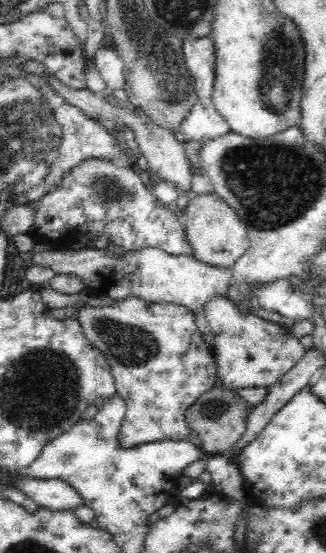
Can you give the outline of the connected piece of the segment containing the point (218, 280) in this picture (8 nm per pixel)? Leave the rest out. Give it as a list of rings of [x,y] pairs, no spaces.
[[[91,244],[69,252],[62,252],[60,247],[36,253],[33,263],[52,269],[56,275],[71,274],[80,277],[86,284],[88,295],[110,297],[118,301],[138,297],[144,303],[183,307],[195,315],[202,314],[212,299],[224,297],[230,300],[229,288],[233,286],[231,267],[210,267],[194,259],[192,255],[173,256],[156,248],[142,248],[114,258],[112,254],[98,250]]]

